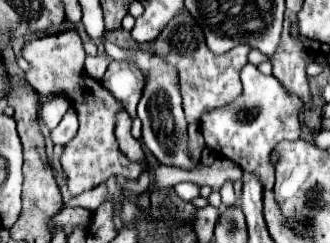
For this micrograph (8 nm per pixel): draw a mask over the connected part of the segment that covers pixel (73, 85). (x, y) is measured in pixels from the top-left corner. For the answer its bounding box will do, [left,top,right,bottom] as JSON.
[22,30,146,196]

